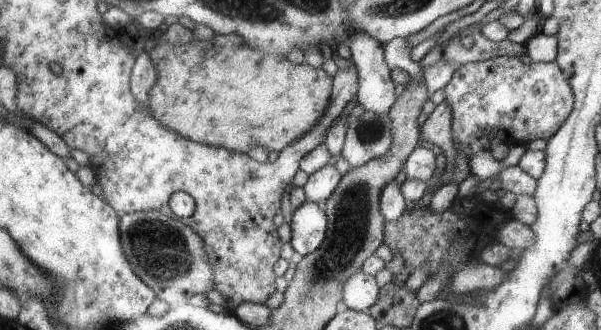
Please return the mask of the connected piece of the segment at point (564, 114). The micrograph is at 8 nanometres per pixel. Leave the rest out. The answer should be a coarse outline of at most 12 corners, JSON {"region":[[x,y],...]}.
{"region":[[500,56],[443,87],[469,158],[548,141],[573,113],[556,62]]}

